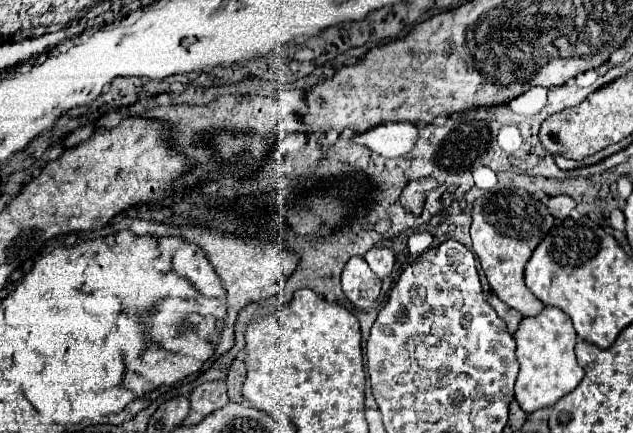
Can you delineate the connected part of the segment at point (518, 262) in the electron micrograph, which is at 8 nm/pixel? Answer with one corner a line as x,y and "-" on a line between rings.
507,187
481,195
473,207
473,223
471,223
471,241
473,251
477,253
485,277
493,289
493,293
517,309
521,315
539,315
543,311
543,303
525,287
523,283
523,267
529,261
535,247
543,241
547,231
553,225
553,217
547,207
533,199
525,189

